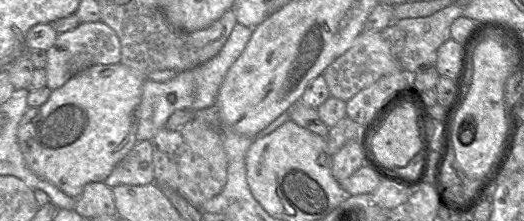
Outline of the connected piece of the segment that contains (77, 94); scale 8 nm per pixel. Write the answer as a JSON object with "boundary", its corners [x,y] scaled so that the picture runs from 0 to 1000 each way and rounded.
{"boundary":[[[233,285],[185,290],[137,344],[120,389],[97,412],[92,452],[78,480],[57,484],[42,525],[32,584],[34,647],[53,756],[76,805],[99,828],[126,882],[147,900],[158,846],[172,824],[198,824],[216,765],[239,715],[263,643],[260,602],[265,557],[265,475],[269,462],[271,385],[277,353],[265,344]]]}

